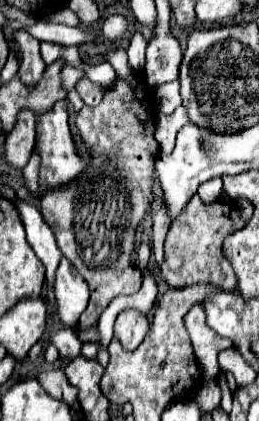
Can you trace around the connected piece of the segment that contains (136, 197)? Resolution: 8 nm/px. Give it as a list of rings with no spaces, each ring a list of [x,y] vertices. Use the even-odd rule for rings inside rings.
[[[115,81],[115,85],[105,91],[103,105],[83,107],[75,119],[79,133],[91,153],[91,171],[85,173],[81,181],[75,181],[75,185],[47,191],[45,197],[41,197],[41,213],[49,223],[49,227],[53,229],[61,253],[73,263],[73,267],[83,275],[83,279],[89,283],[91,289],[91,301],[83,311],[83,317],[79,319],[81,329],[95,327],[101,313],[117,295],[131,295],[137,293],[141,287],[141,273],[131,265],[131,255],[133,255],[135,229],[143,219],[143,215],[151,209],[151,197],[155,187],[153,165],[159,153],[159,145],[155,141],[153,121],[155,121],[155,113],[147,111],[135,99],[135,91],[129,89],[125,81]]]

